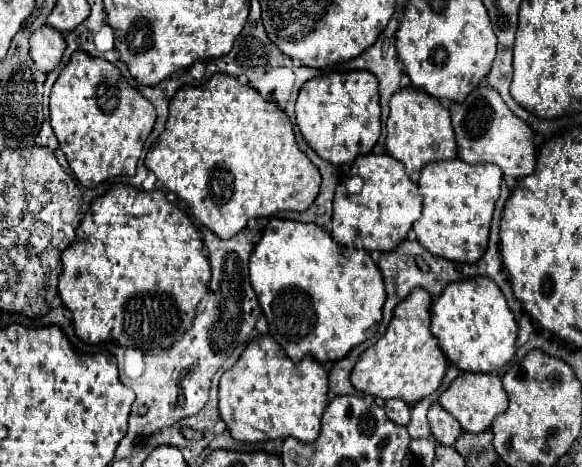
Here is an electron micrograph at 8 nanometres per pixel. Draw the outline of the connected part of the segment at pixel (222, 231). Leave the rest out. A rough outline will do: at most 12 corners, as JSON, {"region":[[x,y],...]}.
{"region":[[182,86],[146,168],[224,240],[310,208],[286,112]]}

